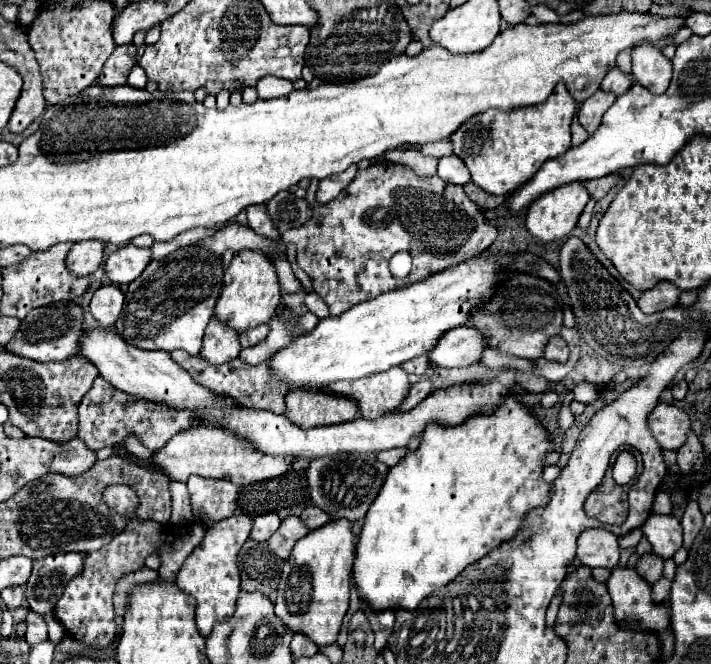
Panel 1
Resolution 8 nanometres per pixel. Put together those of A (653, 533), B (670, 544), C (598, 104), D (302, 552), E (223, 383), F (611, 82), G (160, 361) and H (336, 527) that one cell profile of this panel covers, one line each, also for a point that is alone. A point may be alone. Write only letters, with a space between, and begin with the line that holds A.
A B
C
D H
E
F
G

